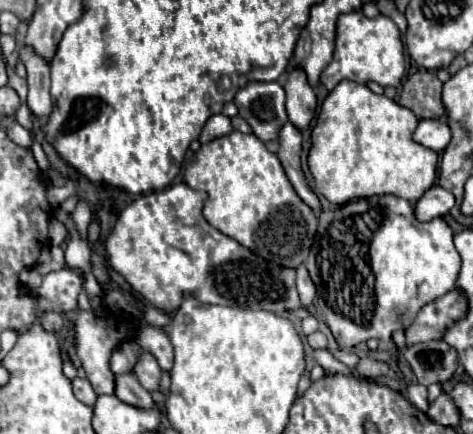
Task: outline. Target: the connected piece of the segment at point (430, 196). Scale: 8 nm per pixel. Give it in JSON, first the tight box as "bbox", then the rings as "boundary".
{"bbox":[413,185,455,221],"boundary":[[[433,185],[425,191],[425,195],[413,203],[413,213],[419,221],[431,221],[435,217],[443,217],[449,213],[449,209],[455,205],[453,193],[447,189]]]}

